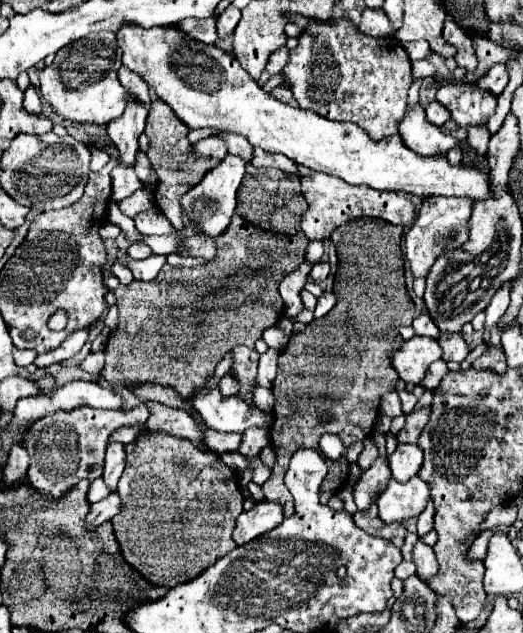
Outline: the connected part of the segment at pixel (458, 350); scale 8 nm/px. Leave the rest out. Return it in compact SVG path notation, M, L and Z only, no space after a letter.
M441 334L441 338L437 338L437 342L443 348L445 362L463 362L469 354L469 346L461 338L461 334Z

